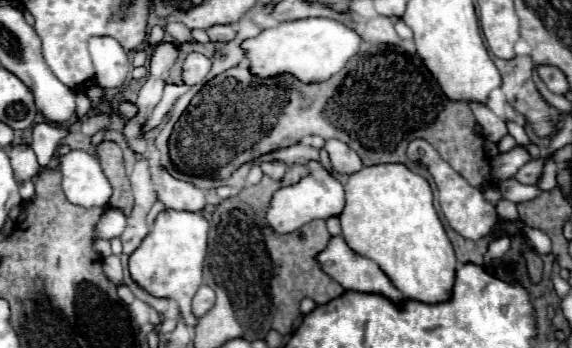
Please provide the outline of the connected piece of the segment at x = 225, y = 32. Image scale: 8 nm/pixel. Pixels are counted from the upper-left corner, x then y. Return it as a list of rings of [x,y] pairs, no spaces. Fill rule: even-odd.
[[[214,25],[214,27],[208,29],[208,35],[210,35],[210,41],[226,43],[226,41],[232,41],[234,39],[236,27],[234,25]]]

